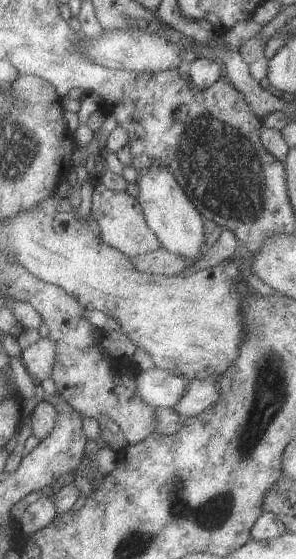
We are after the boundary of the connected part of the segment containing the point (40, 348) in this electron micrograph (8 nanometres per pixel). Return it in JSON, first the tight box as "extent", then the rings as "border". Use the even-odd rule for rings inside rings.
{"extent":[21,338,57,383],"border":[[[40,338],[21,353],[24,367],[37,383],[51,377],[55,357],[57,357],[57,344],[49,338]]]}

